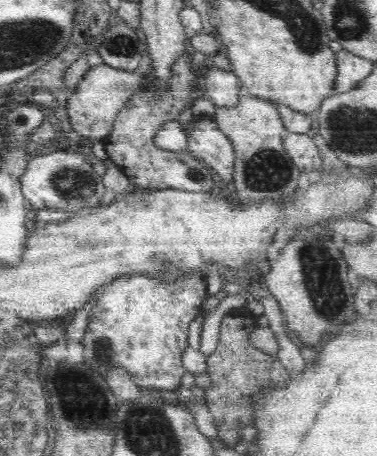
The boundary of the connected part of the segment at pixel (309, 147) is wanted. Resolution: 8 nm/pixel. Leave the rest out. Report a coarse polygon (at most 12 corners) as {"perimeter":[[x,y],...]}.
{"perimeter":[[287,133],[284,147],[303,172],[321,168],[315,141],[305,134]]}

